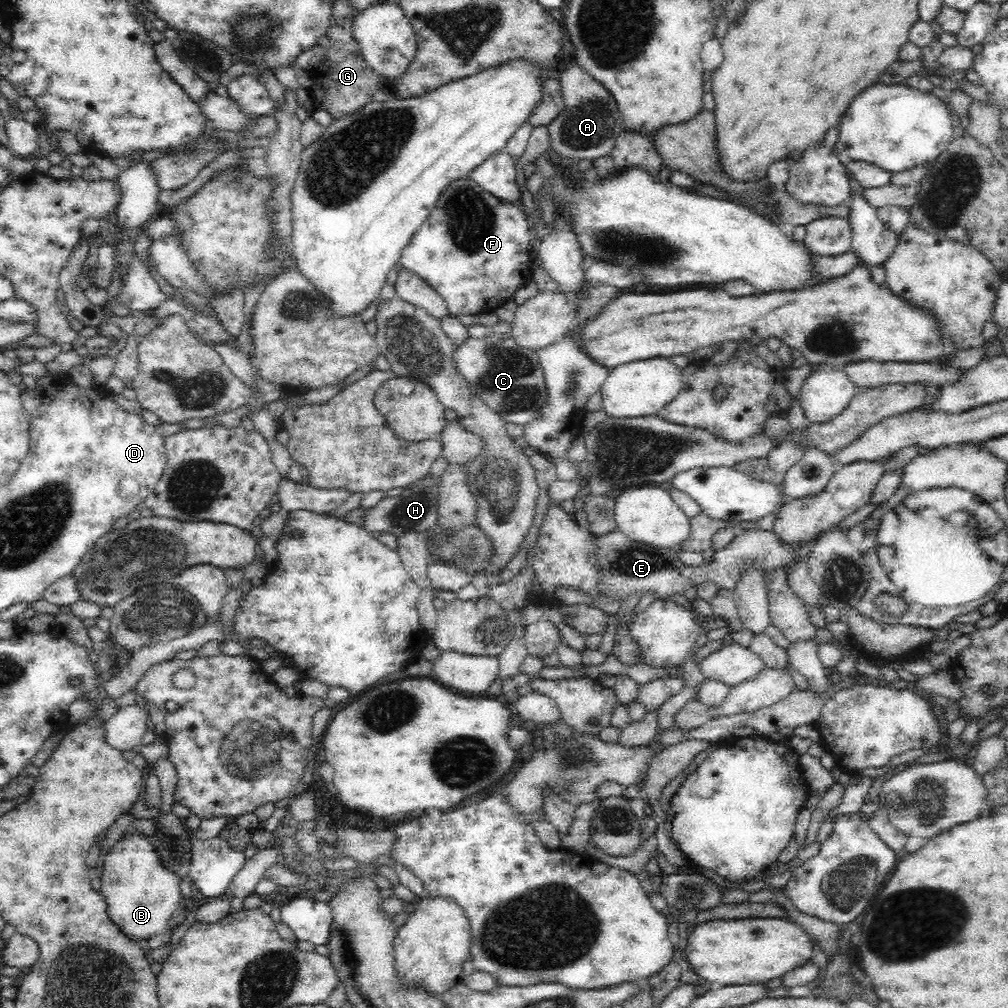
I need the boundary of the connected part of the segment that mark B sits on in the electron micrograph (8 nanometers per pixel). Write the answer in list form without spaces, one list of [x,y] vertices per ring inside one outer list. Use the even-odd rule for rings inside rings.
[[[125,832],[124,840],[110,850],[104,860],[101,895],[106,901],[109,919],[118,925],[132,941],[149,941],[168,929],[172,914],[184,899],[179,883],[181,879],[161,863],[153,846],[140,832]]]

